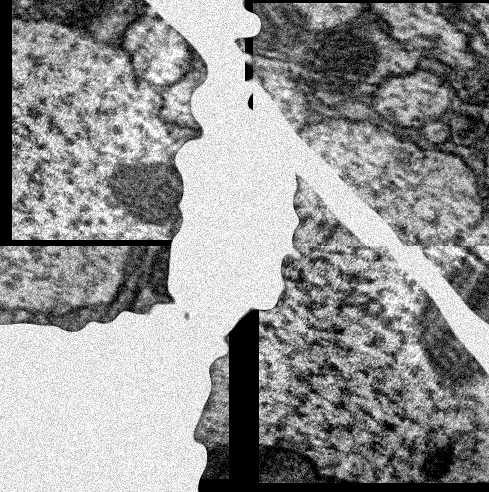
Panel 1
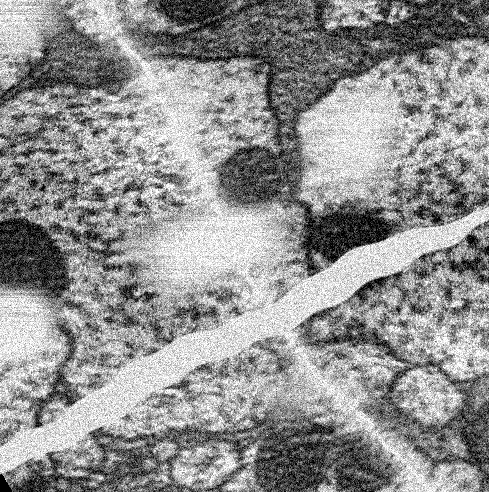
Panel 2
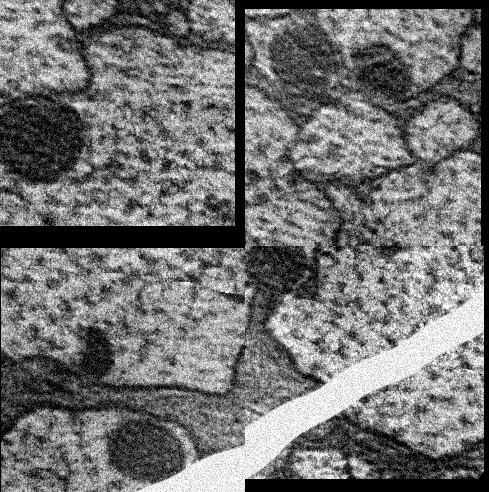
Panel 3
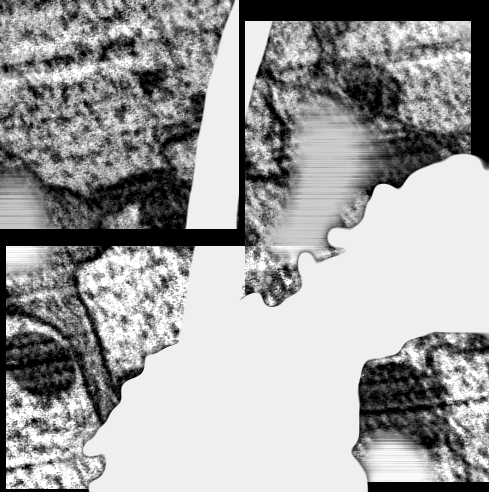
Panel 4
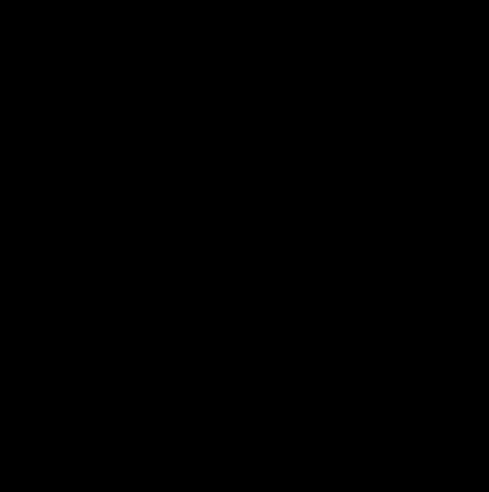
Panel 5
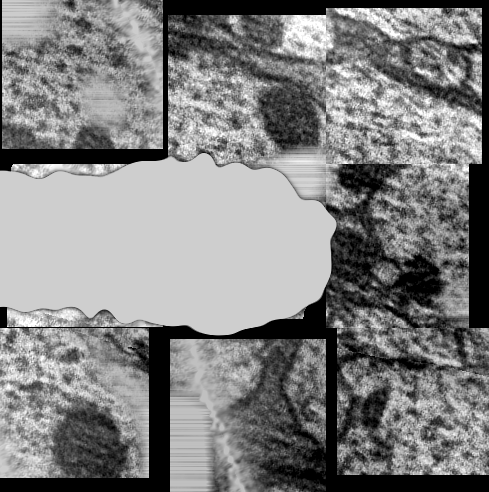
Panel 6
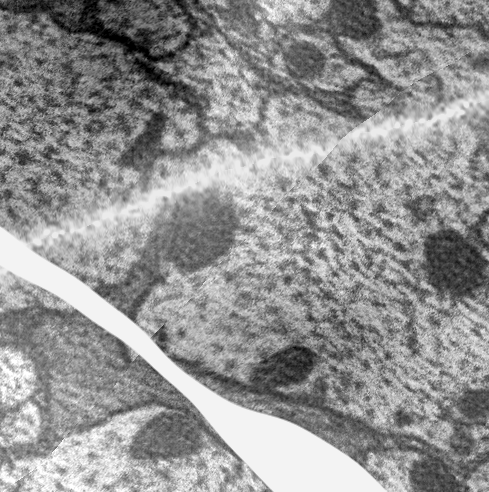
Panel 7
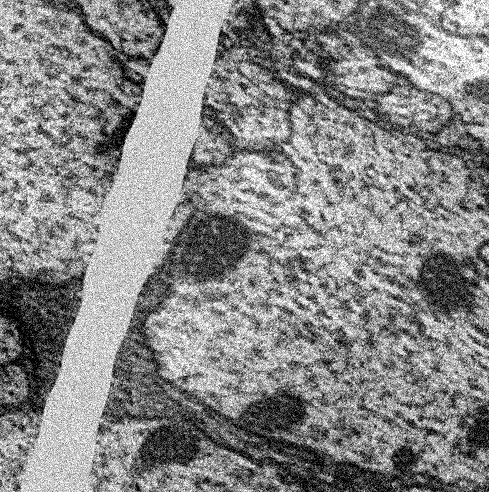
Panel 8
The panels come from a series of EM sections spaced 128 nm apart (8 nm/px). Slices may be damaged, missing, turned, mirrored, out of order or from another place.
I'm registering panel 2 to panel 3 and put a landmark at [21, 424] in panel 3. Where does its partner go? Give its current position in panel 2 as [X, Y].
[80, 26]

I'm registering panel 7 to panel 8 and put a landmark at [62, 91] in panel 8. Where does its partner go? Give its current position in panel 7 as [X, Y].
[78, 105]

